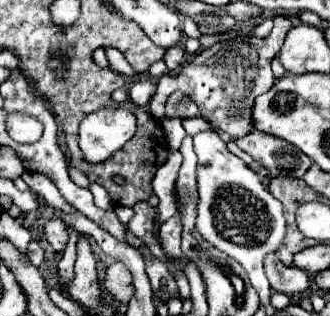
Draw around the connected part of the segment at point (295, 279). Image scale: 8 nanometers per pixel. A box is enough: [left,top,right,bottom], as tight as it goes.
[265,253,309,295]

